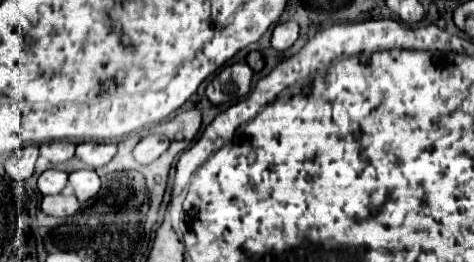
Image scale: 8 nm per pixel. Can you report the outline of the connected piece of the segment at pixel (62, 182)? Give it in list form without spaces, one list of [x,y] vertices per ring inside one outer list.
[[[48,169],[38,177],[38,189],[42,195],[56,195],[66,187],[68,173],[62,169]]]

